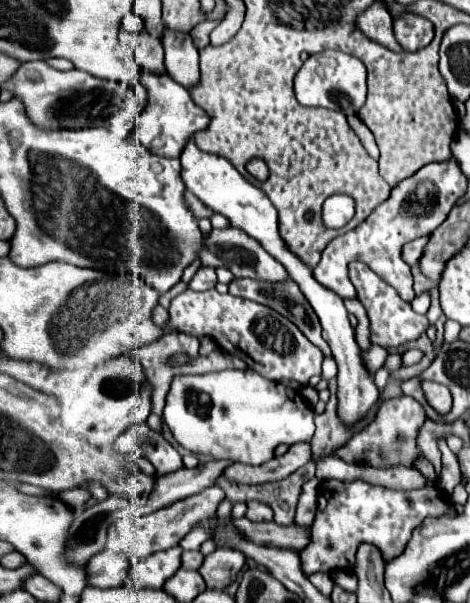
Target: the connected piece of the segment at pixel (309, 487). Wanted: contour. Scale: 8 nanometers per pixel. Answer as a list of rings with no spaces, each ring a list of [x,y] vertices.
[[[312,478],[302,486],[300,498],[298,498],[298,506],[296,506],[296,518],[294,524],[302,526],[302,528],[310,528],[312,520],[314,520],[314,512],[316,512],[316,488],[318,488],[318,480]]]

